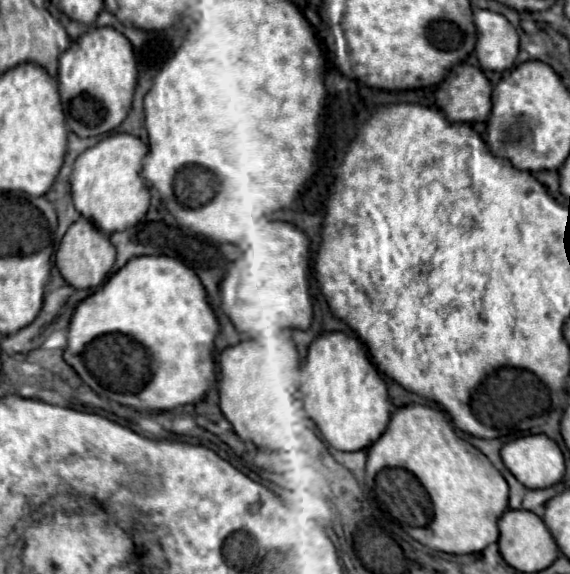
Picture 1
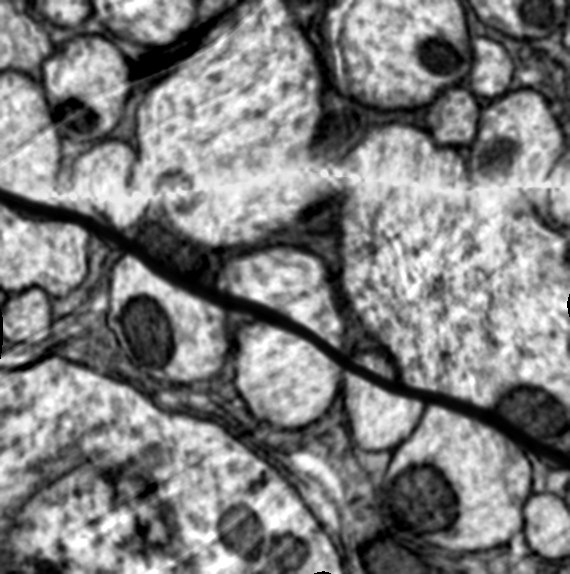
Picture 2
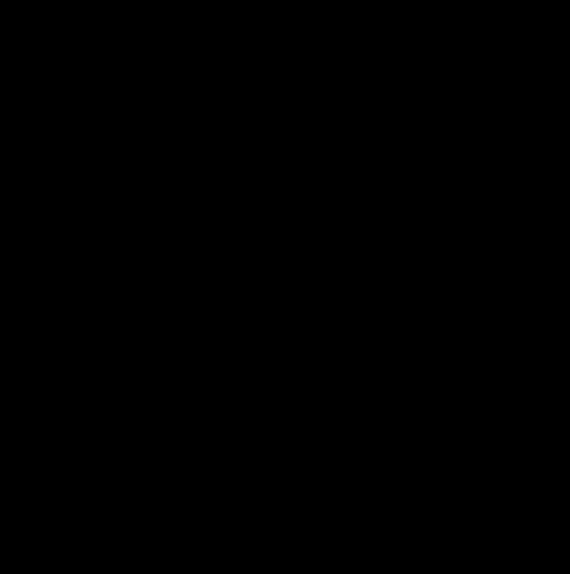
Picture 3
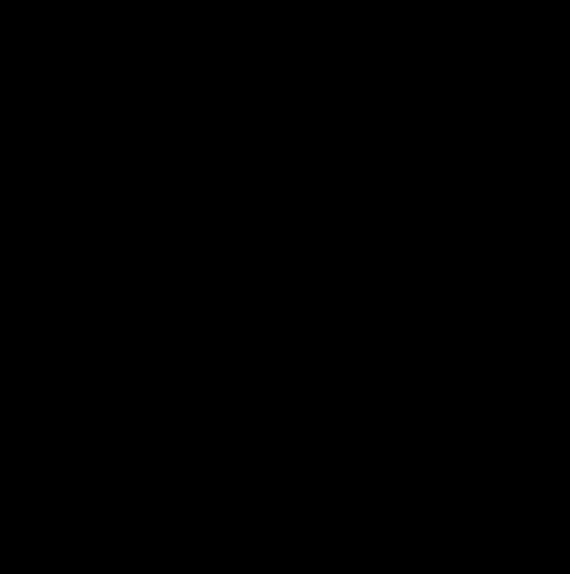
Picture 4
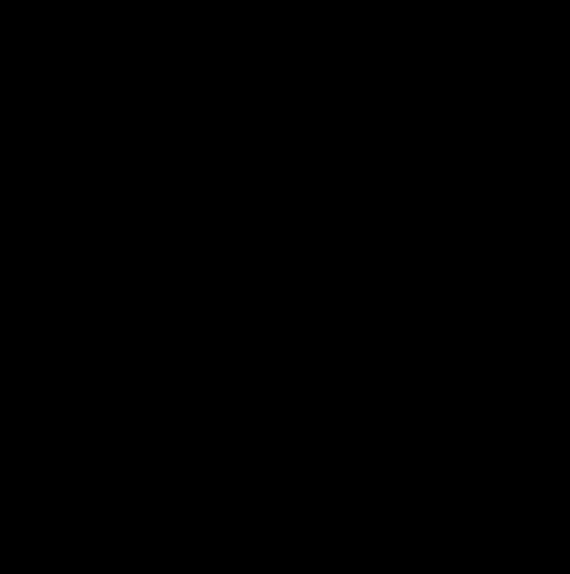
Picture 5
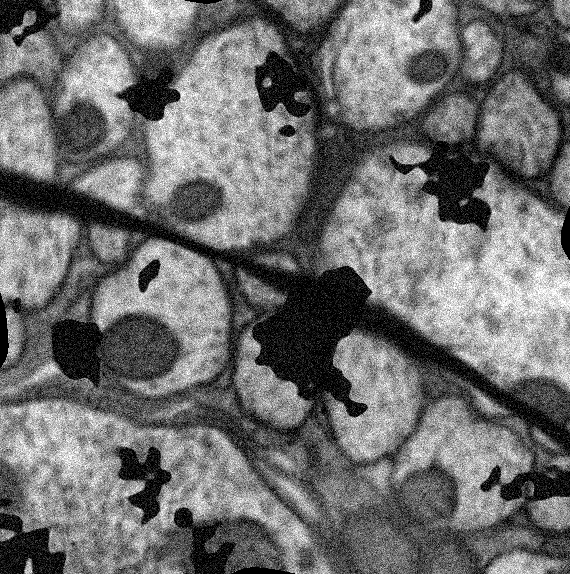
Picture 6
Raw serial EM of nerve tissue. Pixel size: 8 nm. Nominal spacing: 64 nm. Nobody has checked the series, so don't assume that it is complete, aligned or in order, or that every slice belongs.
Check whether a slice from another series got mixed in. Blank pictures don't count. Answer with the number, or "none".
none

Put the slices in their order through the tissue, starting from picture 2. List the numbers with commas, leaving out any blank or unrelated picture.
2, 1, 6

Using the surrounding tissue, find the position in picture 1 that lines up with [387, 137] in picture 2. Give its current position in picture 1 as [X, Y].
[394, 116]

